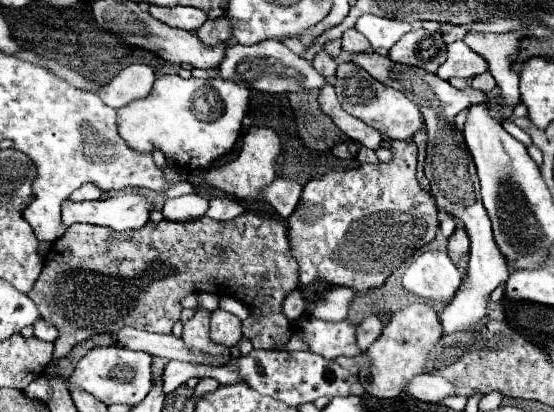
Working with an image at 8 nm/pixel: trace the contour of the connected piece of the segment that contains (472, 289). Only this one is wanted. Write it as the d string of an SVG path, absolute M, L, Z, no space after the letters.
M362 52L362 54L350 54L348 58L352 64L364 68L370 76L374 76L384 86L400 90L404 96L408 96L412 102L420 106L420 112L426 122L426 134L428 134L428 146L426 146L426 178L430 180L430 194L436 200L436 206L450 216L458 218L470 238L470 260L468 260L468 278L462 282L460 290L456 292L454 300L442 310L440 320L444 326L444 334L458 334L468 332L468 326L478 324L486 316L486 306L490 300L490 294L508 280L510 268L506 258L500 254L492 228L488 212L482 206L480 200L480 186L476 176L474 160L464 144L464 138L458 134L458 130L452 126L452 120L458 112L466 110L470 104L487 103L488 98L484 92L466 88L456 90L448 82L440 80L436 74L430 74L426 70L420 70L416 66L404 66L392 62L388 56L380 56L376 52Z

